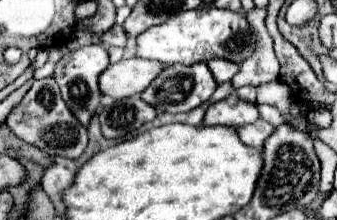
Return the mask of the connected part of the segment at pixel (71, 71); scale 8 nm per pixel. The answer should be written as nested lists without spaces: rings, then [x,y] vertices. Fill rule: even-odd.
[[[87,44],[87,46],[81,46],[77,50],[71,50],[55,66],[53,78],[59,84],[67,106],[73,110],[73,114],[77,114],[77,118],[83,126],[87,126],[91,116],[95,116],[95,112],[99,110],[101,92],[97,86],[97,78],[107,66],[109,66],[109,54],[103,48],[103,44]]]

